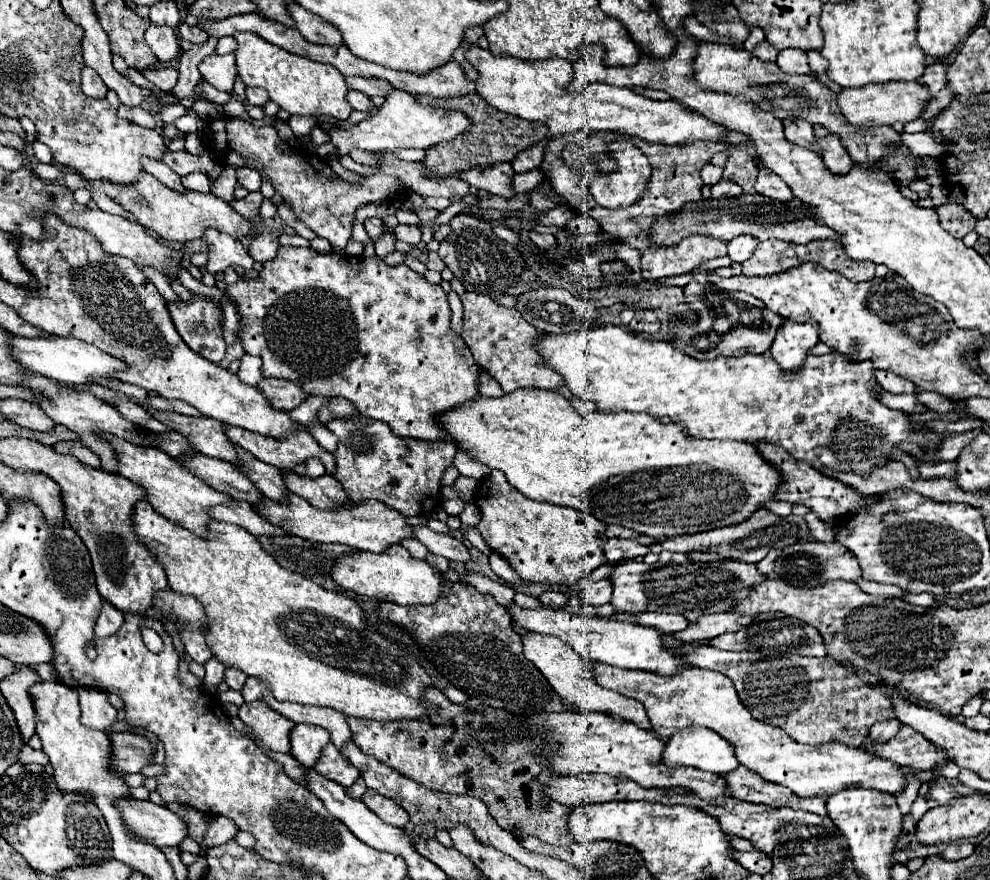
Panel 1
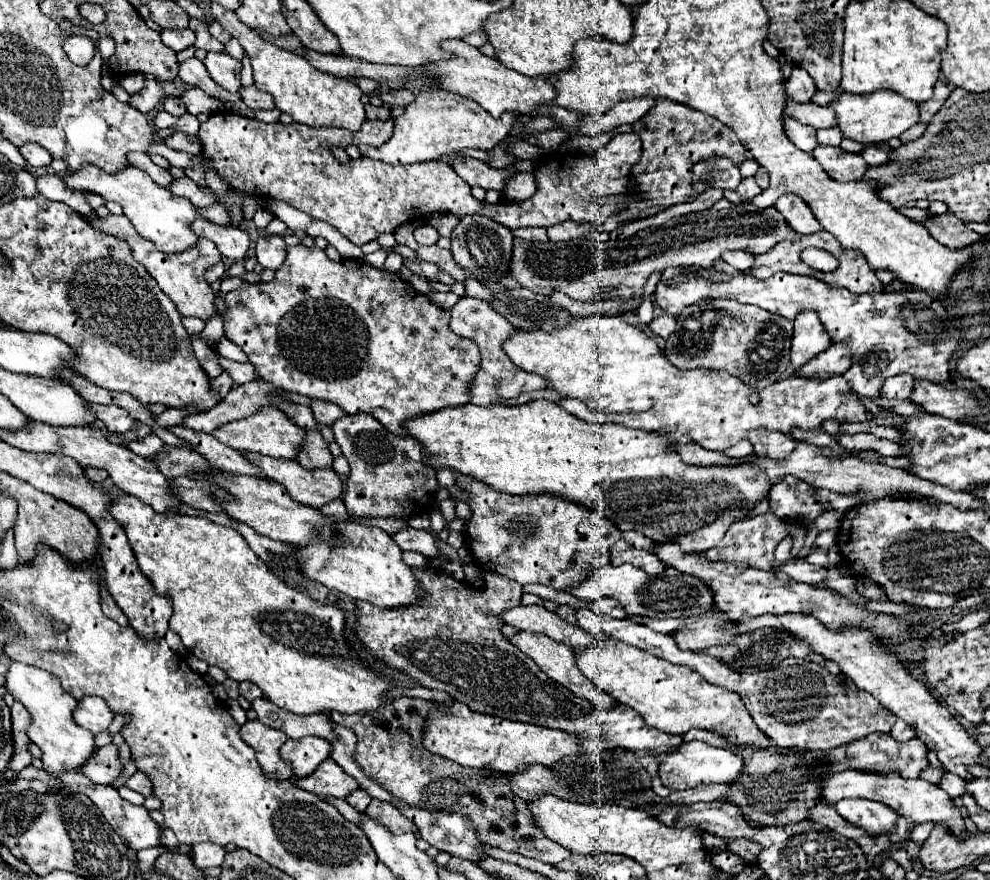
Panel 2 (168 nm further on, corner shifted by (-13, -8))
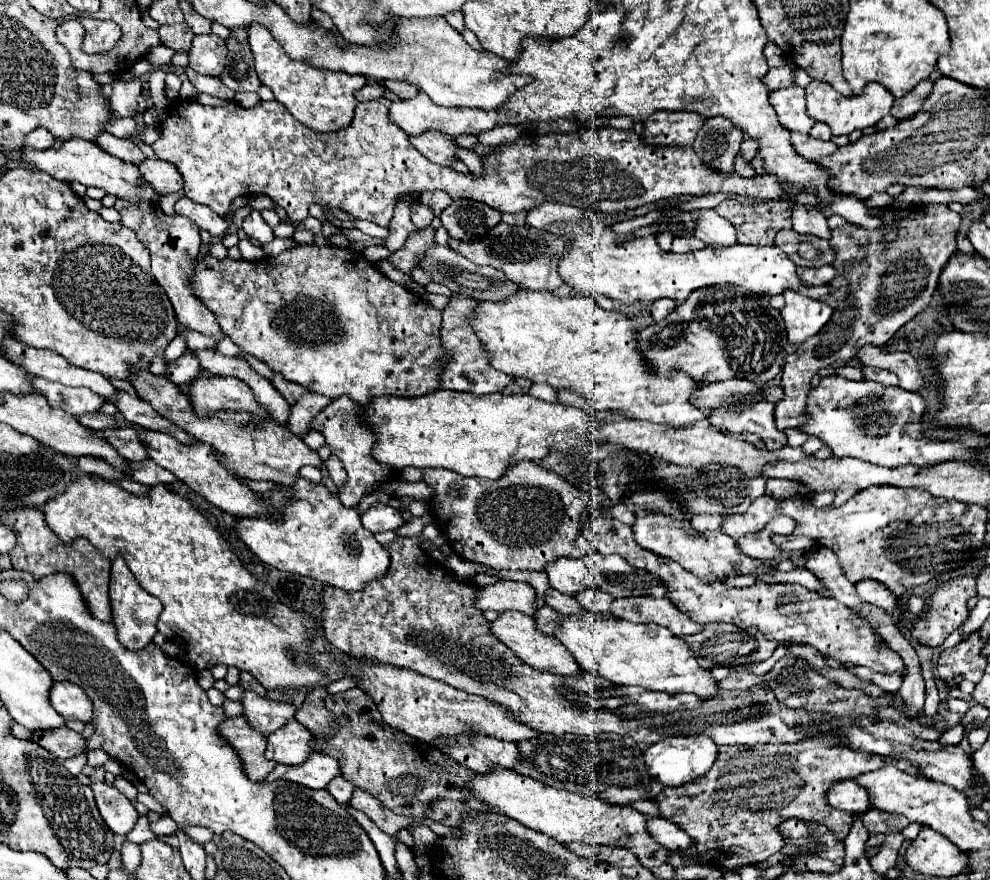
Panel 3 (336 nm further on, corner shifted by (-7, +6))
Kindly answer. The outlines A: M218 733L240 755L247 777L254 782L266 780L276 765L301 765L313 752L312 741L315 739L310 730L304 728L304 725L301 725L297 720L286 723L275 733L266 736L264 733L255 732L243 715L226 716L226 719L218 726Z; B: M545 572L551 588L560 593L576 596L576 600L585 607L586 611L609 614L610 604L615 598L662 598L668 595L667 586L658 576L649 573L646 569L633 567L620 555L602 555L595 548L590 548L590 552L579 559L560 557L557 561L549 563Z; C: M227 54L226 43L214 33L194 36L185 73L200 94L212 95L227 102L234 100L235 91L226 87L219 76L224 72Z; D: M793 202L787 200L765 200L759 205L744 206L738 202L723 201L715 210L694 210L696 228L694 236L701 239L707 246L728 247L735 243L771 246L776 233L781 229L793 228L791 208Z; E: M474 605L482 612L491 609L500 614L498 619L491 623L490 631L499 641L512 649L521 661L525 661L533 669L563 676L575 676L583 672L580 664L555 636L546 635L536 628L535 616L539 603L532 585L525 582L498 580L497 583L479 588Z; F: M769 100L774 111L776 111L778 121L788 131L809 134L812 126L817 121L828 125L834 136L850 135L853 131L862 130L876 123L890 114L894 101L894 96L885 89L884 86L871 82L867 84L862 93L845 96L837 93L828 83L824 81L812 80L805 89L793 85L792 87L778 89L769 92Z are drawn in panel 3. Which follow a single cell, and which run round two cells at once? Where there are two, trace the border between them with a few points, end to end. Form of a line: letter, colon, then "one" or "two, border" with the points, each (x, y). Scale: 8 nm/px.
A: two, border (267, 736), (264, 755), (278, 764)
B: two, border (574, 595), (581, 589), (596, 587), (615, 597)
C: two, border (188, 66), (201, 74), (219, 76)
D: two, border (716, 209), (736, 231), (737, 241)
E: two, border (500, 614), (506, 610), (516, 610), (534, 617)
F: two, border (805, 89), (806, 111), (816, 121)

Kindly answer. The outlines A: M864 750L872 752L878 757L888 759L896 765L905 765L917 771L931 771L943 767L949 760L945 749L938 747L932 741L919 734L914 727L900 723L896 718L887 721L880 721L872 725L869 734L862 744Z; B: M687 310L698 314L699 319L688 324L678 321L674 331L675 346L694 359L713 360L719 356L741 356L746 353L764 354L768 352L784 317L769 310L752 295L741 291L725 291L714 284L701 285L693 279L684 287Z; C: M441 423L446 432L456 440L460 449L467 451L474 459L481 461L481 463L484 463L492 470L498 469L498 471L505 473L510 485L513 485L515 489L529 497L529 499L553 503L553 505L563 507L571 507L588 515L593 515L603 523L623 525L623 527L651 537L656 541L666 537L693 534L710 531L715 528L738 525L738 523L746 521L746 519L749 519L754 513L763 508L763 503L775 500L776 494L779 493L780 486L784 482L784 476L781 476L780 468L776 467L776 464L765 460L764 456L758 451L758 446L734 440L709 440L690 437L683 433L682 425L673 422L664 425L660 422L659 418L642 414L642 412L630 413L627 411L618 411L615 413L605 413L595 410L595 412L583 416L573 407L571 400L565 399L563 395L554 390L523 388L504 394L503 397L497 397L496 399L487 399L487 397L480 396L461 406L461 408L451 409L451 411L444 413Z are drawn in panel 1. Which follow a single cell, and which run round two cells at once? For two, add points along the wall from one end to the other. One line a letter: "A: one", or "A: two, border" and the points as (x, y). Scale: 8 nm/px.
A: two, border (901, 723), (896, 733), (883, 743), (866, 740)
B: one
C: one

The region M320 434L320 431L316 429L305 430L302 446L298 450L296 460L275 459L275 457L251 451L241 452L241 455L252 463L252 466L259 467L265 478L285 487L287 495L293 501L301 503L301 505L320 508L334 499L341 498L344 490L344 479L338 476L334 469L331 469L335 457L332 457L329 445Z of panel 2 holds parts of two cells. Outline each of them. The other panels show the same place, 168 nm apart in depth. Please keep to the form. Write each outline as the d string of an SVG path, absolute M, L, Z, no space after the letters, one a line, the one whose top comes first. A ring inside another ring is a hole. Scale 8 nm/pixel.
M316 429L305 430L301 449L298 450L296 461L305 469L332 468L335 457L328 448L329 445Z
M251 451L241 452L241 455L252 463L252 466L259 467L265 478L285 487L287 495L301 505L320 508L343 496L344 479L338 476L334 469L305 469L295 459L275 459L275 457L268 457Z

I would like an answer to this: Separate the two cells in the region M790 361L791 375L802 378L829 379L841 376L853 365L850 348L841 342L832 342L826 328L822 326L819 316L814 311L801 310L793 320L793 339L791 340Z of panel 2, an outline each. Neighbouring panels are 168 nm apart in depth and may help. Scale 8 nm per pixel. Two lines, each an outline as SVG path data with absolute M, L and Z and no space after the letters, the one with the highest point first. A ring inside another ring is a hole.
M801 310L793 320L790 361L792 370L797 370L810 359L826 351L832 344L830 335L822 326L814 311Z
M833 342L830 347L820 355L816 355L810 362L792 370L791 375L802 378L829 379L835 375L841 376L850 370L853 365L853 356L850 348L841 342Z

